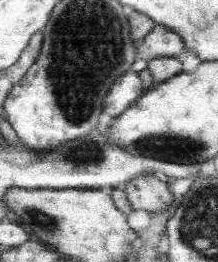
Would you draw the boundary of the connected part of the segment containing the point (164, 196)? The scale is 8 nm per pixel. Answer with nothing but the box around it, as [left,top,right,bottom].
[123,174,173,214]

